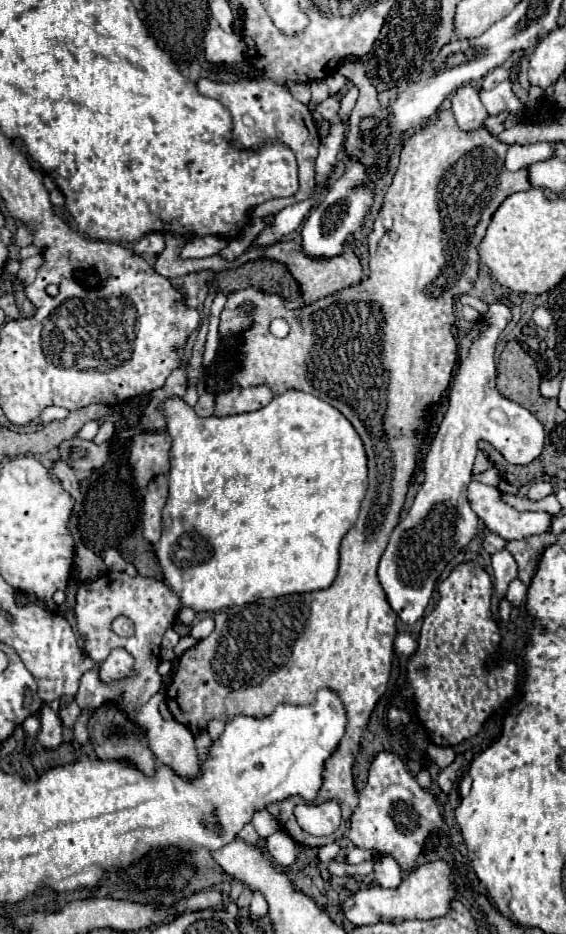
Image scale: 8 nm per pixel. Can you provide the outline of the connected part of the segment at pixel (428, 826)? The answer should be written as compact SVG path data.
M379 752L369 768L369 780L359 792L359 806L351 816L349 840L357 848L377 850L379 856L393 856L401 870L409 872L423 850L423 844L431 832L449 838L449 826L445 824L435 796L423 790L415 776L405 768L403 760L393 752Z

